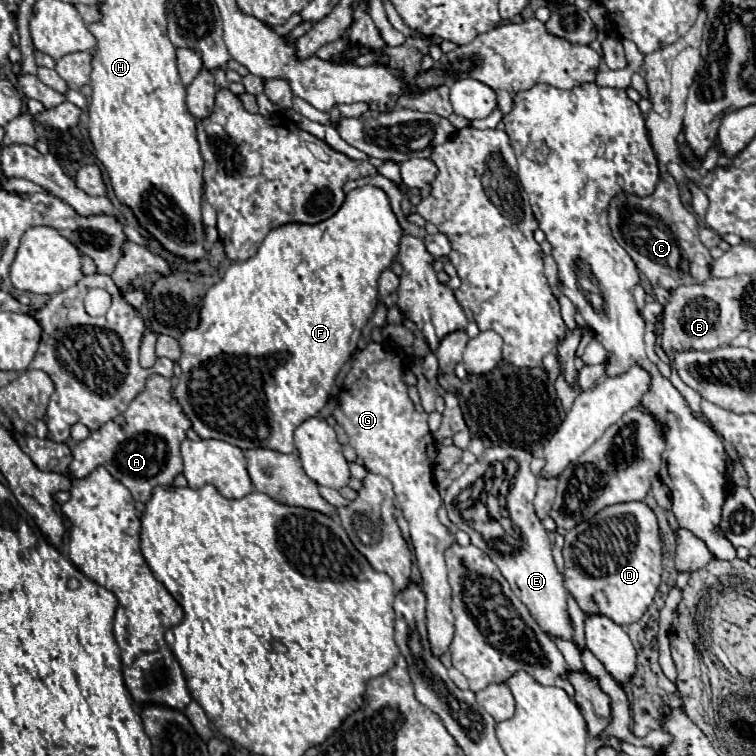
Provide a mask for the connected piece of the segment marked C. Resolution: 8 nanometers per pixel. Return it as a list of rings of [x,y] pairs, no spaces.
[[[662,174],[650,196],[636,196],[630,192],[618,192],[610,200],[608,224],[616,242],[630,254],[636,268],[648,278],[652,288],[662,286],[674,290],[678,286],[702,284],[712,278],[710,250],[698,238],[696,216],[690,214],[678,194],[672,174]]]

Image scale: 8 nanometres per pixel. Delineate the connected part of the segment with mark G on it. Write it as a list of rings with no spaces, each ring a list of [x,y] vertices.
[[[370,342],[362,352],[358,352],[352,370],[342,382],[340,402],[334,410],[336,422],[350,436],[350,446],[364,460],[364,466],[370,472],[386,476],[394,484],[396,506],[404,510],[404,518],[410,524],[412,544],[416,548],[418,568],[422,576],[422,586],[428,598],[426,616],[428,616],[428,640],[434,656],[448,652],[448,646],[454,636],[454,616],[450,612],[450,584],[446,576],[444,550],[450,546],[454,536],[442,526],[436,518],[436,510],[442,506],[442,498],[434,486],[432,470],[436,462],[436,450],[430,446],[434,438],[428,428],[428,414],[414,410],[412,400],[408,398],[408,386],[402,382],[402,360],[384,344]]]

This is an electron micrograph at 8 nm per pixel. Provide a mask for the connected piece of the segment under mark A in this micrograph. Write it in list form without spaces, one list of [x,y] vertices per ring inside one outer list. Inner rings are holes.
[[[152,374],[146,380],[146,388],[134,398],[124,414],[106,422],[86,440],[76,444],[72,454],[78,450],[82,462],[72,462],[70,472],[74,478],[78,478],[102,464],[132,492],[134,500],[148,502],[156,486],[170,486],[172,480],[182,472],[180,444],[182,438],[186,438],[188,428],[192,428],[192,422],[172,396],[172,382],[160,374]]]

